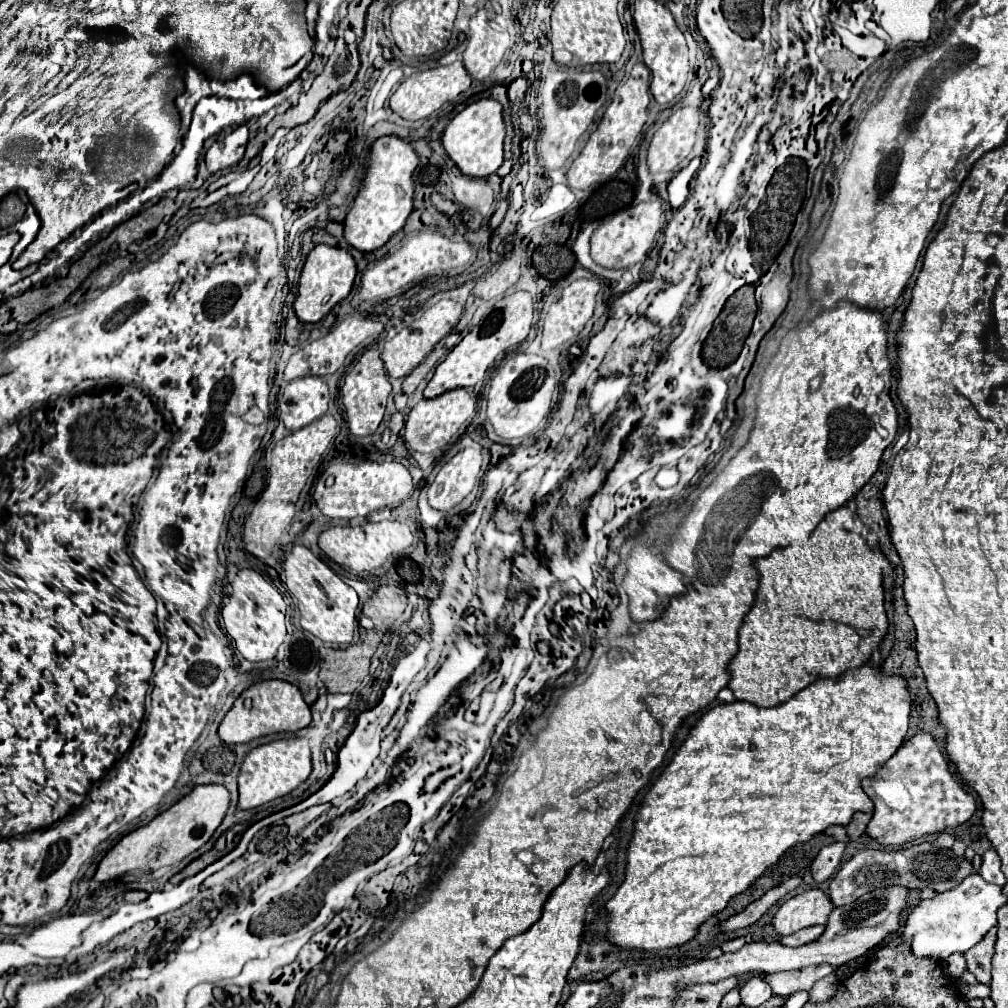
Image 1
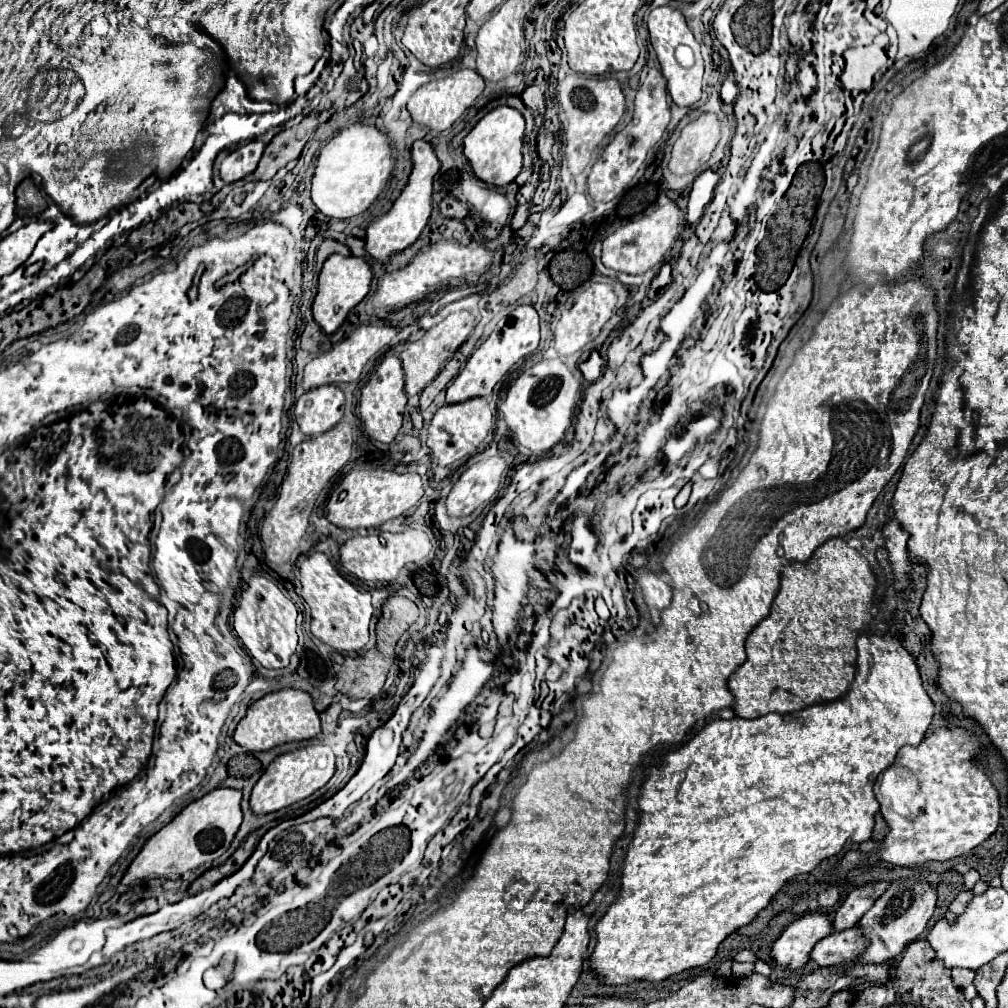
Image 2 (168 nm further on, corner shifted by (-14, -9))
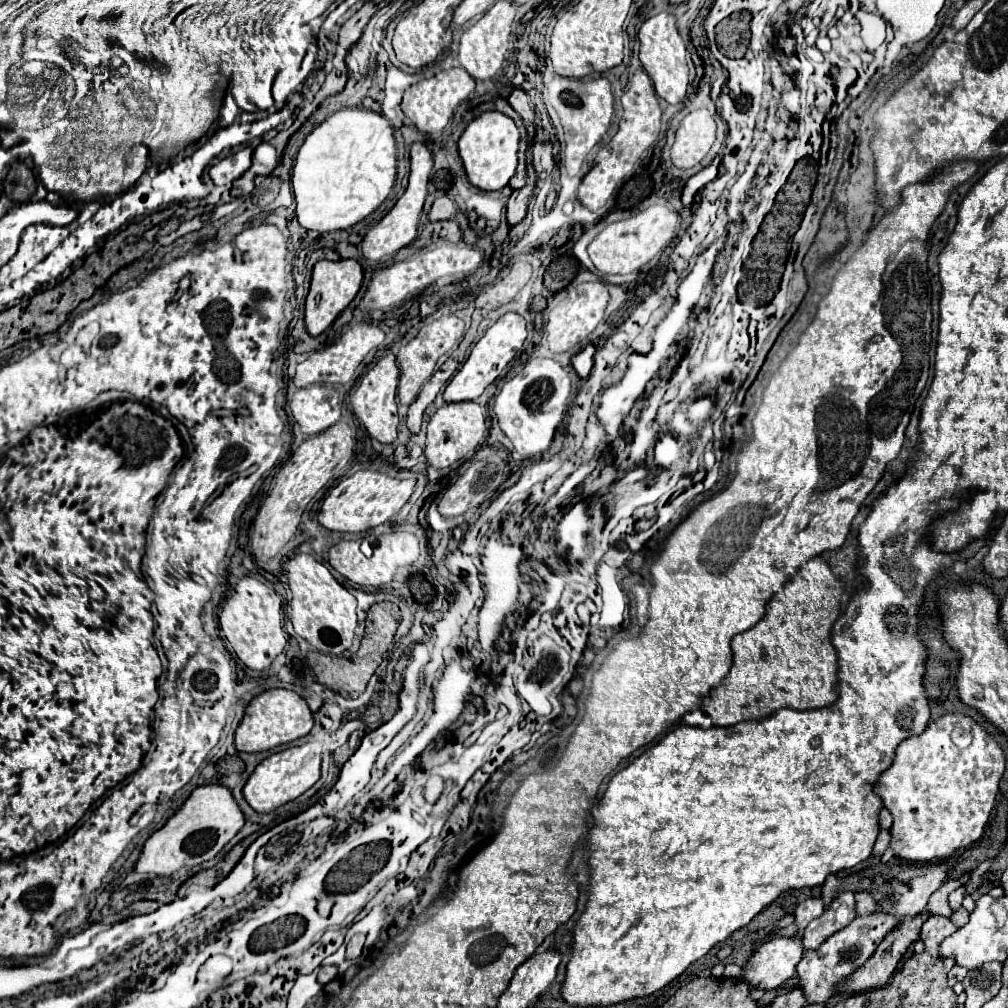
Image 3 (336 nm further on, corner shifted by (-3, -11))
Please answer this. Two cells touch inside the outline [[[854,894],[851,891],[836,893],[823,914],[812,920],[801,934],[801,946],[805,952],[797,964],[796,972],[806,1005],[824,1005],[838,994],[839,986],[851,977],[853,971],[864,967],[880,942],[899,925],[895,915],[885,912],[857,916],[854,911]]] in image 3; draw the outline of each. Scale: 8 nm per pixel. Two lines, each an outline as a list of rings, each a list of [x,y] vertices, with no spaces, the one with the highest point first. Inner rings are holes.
[[[855,892],[836,893],[830,905],[825,907],[823,914],[806,926],[801,934],[801,946],[804,951],[818,950],[825,940],[845,928],[854,920]]]
[[[876,911],[870,916],[856,916],[848,926],[825,940],[818,950],[805,951],[797,964],[796,972],[806,1005],[824,1005],[832,996],[838,994],[839,986],[851,977],[853,971],[864,967],[880,942],[883,942],[897,925],[898,918],[885,912]]]

